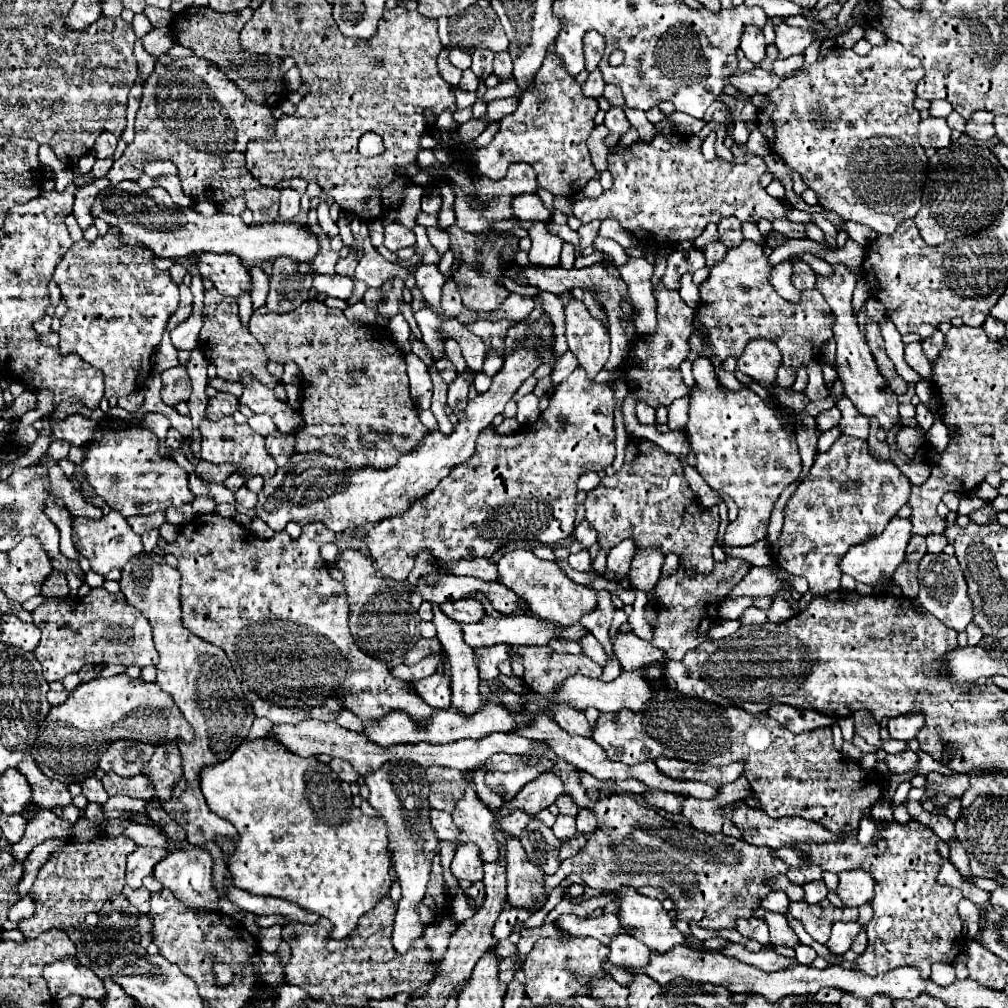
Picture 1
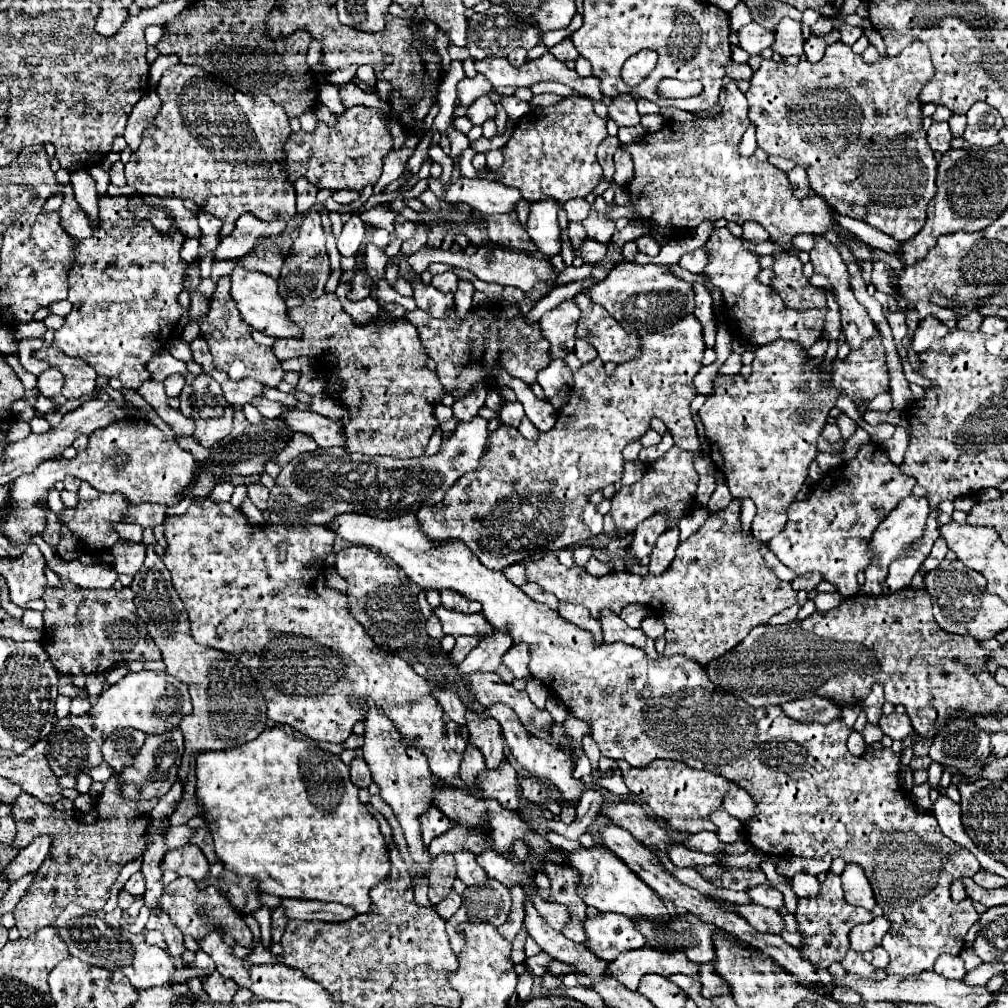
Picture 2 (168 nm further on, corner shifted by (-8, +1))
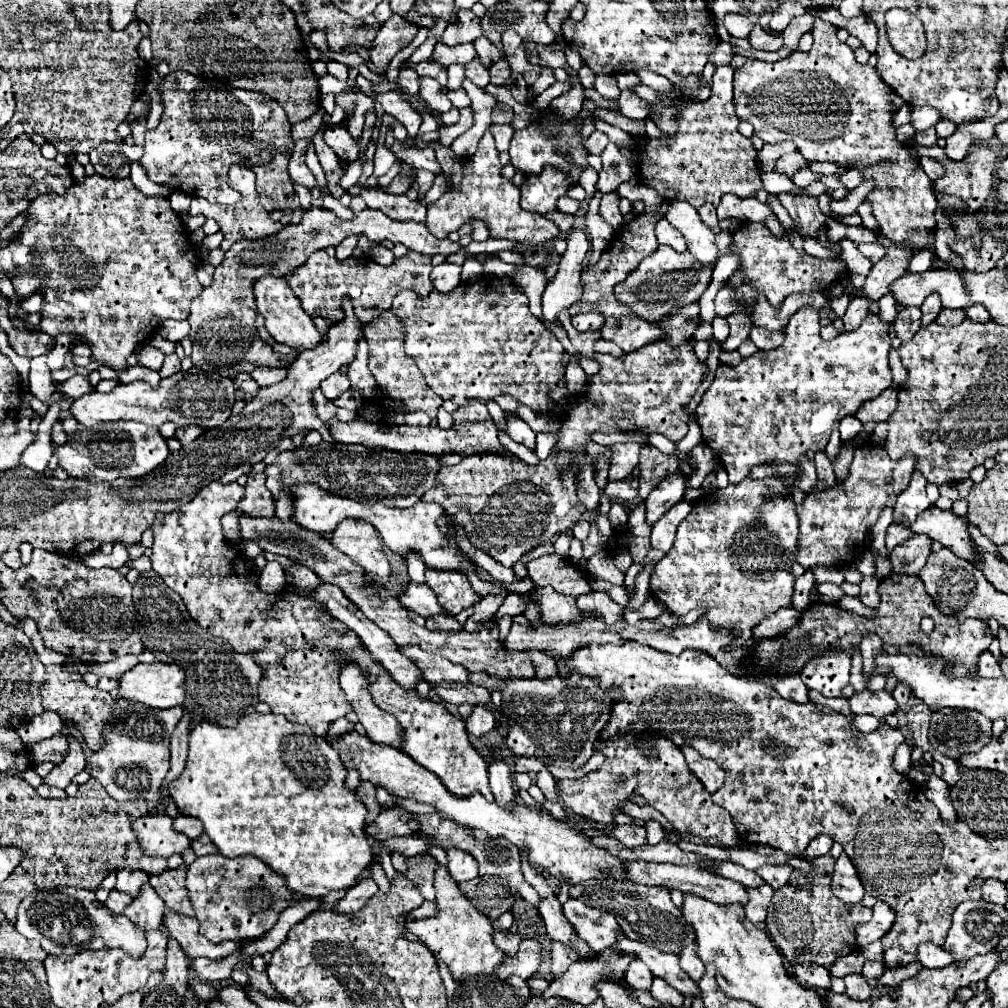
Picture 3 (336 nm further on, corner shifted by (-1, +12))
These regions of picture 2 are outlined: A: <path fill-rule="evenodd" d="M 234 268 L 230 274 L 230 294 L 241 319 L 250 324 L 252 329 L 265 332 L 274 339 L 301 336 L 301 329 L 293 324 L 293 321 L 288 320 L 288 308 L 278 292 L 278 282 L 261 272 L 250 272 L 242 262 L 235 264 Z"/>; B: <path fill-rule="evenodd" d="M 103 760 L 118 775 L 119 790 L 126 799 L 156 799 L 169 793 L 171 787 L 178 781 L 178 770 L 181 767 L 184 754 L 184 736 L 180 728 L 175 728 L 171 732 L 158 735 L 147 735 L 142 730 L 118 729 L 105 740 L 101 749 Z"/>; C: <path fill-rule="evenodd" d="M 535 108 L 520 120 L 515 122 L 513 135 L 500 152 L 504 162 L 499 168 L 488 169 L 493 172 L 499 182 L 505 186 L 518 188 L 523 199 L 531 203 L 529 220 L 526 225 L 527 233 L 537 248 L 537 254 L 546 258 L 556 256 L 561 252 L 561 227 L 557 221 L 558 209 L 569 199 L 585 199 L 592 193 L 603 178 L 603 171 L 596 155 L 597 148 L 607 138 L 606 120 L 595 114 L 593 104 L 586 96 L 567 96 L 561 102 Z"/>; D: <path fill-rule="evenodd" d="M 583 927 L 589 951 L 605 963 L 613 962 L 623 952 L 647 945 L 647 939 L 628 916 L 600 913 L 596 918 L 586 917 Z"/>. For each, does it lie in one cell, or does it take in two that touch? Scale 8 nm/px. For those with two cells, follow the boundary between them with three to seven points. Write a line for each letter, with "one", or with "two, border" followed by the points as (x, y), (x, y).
A: one
B: two, border (147, 735), (144, 743), (133, 757), (132, 763), (124, 767), (117, 774)
C: two, border (531, 203), (540, 199), (550, 198), (559, 206)
D: one

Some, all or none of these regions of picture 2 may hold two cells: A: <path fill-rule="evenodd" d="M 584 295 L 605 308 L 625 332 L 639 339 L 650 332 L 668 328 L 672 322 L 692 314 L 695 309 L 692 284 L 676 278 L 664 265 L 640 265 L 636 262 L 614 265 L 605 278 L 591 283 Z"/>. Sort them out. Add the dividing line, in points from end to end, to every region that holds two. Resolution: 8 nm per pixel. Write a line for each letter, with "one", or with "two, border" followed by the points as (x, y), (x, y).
A: one

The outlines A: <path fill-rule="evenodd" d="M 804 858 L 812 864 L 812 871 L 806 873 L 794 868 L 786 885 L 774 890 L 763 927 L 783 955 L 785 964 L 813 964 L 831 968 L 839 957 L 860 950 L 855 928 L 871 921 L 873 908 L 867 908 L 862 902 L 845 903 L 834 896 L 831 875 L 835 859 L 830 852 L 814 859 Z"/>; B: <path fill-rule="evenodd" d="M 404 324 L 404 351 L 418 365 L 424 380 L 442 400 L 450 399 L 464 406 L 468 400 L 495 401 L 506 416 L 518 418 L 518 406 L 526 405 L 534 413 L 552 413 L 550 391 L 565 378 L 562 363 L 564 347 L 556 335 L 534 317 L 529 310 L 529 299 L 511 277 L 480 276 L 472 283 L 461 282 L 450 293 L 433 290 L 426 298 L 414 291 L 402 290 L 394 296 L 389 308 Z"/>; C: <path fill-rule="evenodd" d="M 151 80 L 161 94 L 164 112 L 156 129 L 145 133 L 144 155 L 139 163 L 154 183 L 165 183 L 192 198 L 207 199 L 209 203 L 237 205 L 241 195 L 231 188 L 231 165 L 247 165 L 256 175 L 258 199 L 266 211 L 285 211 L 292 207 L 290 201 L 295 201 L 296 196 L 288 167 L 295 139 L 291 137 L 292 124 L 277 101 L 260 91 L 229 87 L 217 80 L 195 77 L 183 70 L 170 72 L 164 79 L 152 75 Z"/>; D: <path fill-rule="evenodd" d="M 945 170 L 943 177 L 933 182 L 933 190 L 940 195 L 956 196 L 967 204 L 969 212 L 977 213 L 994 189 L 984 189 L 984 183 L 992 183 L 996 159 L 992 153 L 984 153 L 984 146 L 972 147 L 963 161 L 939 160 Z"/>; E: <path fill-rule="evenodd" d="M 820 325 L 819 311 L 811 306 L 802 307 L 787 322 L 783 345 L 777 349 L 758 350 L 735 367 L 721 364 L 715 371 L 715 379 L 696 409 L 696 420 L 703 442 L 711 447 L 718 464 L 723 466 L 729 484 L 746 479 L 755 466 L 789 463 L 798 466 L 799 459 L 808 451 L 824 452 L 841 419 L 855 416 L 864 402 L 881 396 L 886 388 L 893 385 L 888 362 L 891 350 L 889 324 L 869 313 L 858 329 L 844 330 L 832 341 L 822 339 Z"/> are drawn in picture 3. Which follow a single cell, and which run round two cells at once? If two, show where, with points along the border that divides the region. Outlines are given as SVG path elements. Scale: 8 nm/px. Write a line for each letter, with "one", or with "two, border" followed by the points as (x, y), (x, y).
A: one
B: one
C: one
D: one
E: one

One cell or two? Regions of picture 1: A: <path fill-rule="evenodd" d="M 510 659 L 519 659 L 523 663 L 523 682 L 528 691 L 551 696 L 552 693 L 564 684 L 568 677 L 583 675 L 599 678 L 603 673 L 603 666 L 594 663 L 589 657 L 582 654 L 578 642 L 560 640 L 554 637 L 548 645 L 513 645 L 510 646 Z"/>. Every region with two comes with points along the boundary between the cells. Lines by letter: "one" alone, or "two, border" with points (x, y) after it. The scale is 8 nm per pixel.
A: two, border (548, 646), (560, 653), (581, 654)

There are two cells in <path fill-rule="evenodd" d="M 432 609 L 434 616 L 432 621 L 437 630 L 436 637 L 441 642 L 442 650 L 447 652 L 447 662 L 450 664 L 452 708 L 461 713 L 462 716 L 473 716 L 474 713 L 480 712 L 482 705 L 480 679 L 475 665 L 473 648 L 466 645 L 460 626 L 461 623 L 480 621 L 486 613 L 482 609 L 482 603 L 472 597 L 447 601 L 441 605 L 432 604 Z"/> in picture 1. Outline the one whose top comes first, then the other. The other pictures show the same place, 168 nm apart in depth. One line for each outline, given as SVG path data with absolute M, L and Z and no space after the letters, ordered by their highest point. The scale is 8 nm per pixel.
M472 597L447 601L440 605L440 609L450 620L461 623L477 622L486 615L482 603Z
M432 604L432 609L434 616L432 621L437 630L436 637L441 642L442 650L447 652L447 662L450 664L452 708L461 713L462 716L473 716L474 713L480 712L482 705L480 679L475 665L473 648L465 643L460 629L461 622L450 620L445 613L441 612L440 605Z

